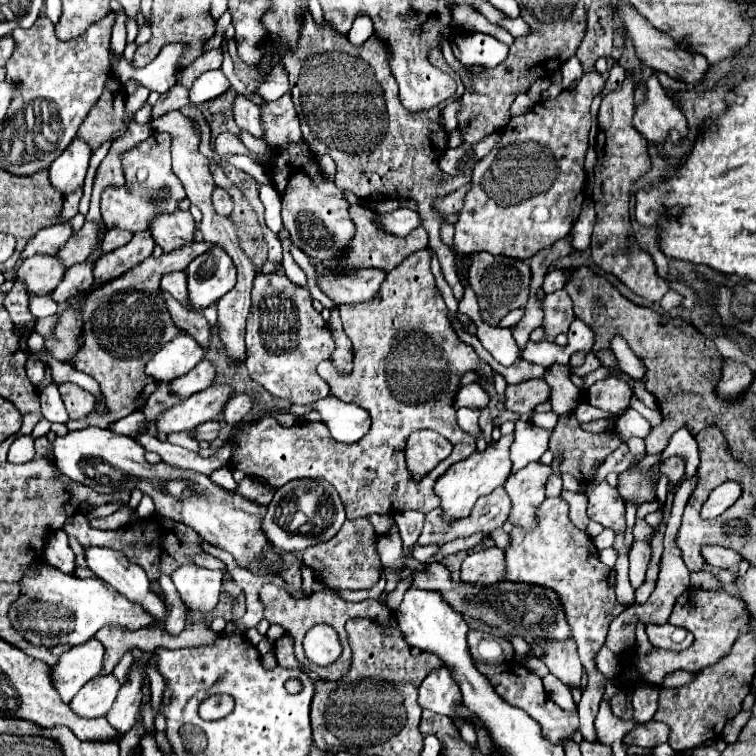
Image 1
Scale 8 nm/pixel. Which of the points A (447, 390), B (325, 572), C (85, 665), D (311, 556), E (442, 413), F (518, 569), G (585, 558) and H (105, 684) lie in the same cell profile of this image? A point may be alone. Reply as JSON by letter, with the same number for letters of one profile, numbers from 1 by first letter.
{"A":1,"B":2,"C":3,"D":2,"E":1,"F":4,"G":4,"H":5}

